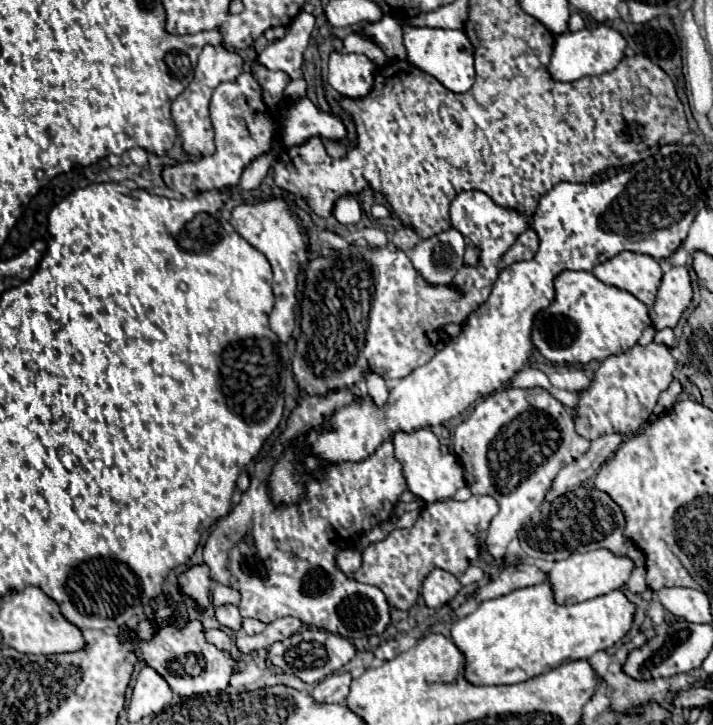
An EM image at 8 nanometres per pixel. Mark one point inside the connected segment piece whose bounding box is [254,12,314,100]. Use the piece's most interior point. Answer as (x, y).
(286, 54)

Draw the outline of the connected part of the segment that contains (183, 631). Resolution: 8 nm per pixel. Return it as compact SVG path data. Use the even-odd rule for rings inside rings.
M160 602L158 606L154 606L154 616L156 620L160 620L160 632L156 632L152 642L138 644L136 652L140 652L140 658L168 680L174 694L196 696L196 694L226 690L230 684L230 676L238 670L238 662L228 652L222 652L214 644L208 644L204 640L202 624L198 620L190 620L188 624L184 624L184 628L180 628L178 622L174 620L172 608L166 602ZM190 654L194 656L196 662L194 662L194 668L186 672L186 660Z

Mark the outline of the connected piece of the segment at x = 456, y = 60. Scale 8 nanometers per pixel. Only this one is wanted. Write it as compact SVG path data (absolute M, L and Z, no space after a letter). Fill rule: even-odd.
M404 24L404 46L408 60L438 78L448 90L464 94L474 84L474 48L464 30L442 30L442 28L410 28Z

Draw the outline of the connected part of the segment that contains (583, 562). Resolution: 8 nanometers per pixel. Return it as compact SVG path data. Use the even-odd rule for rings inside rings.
M600 548L584 554L576 552L566 560L556 562L554 568L548 572L548 580L552 584L558 604L576 604L576 602L584 602L622 588L628 582L632 570L634 570L634 562L628 556L618 556L608 548Z

